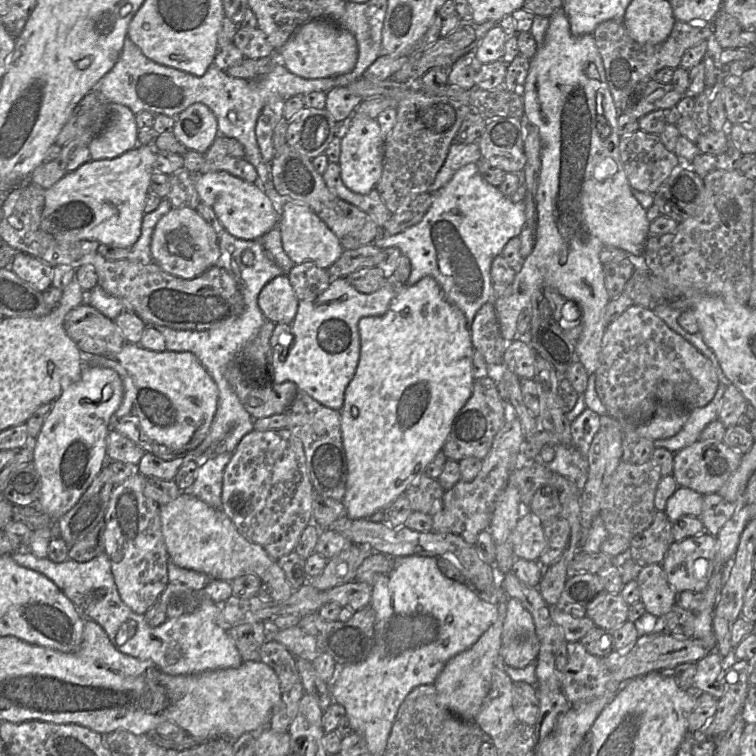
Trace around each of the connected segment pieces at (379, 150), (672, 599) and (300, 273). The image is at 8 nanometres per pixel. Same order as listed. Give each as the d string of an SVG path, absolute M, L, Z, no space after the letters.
M352 114L351 125L341 138L339 166L341 179L352 192L366 195L376 189L384 166L384 139L376 119L363 114Z
M661 564L642 566L636 581L640 589L640 600L648 613L662 617L677 604L678 593L668 584Z
M312 262L294 265L287 275L299 301L314 300L332 281L328 269L319 268Z

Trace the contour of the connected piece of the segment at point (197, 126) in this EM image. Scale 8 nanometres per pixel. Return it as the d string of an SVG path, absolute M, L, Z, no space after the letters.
M194 103L174 118L172 134L188 150L205 154L219 136L217 118L205 104Z

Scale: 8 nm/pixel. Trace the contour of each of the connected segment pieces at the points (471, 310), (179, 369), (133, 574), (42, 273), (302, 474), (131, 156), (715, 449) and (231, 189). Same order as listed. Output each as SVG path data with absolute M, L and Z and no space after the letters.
M476 163L460 168L452 179L433 194L433 202L423 219L403 232L377 237L373 242L382 250L397 247L410 259L411 272L406 285L414 285L426 276L433 277L441 287L446 299L460 309L471 326L478 310L492 301L491 264L501 255L507 242L518 237L526 222L525 202L514 203L498 187L489 184L479 173Z
M127 342L121 351L108 355L82 354L89 366L111 368L122 379L124 396L110 419L110 429L128 437L145 450L164 460L184 457L207 436L218 407L218 387L198 358L189 351L152 351L140 344Z
M137 472L115 485L104 515L103 551L110 560L121 600L137 614L144 614L158 601L169 583L169 555L162 534L160 506L145 496L144 484L145 477Z
M19 252L13 257L10 268L19 278L40 292L52 286L54 267L36 257Z
M287 428L254 429L241 439L225 467L221 510L244 537L278 560L294 551L303 530L313 523L313 495L301 440Z
M137 145L113 159L90 160L73 172L68 172L52 187L45 190L45 203L41 217L41 229L52 234L60 243L92 240L130 249L141 234L144 207L157 150L152 145Z
M697 441L674 453L672 476L679 487L692 489L701 495L717 493L738 468L741 455L722 441Z
M226 171L195 175L200 202L211 207L224 229L244 240L260 240L272 228L279 227L279 214L259 184L248 183Z

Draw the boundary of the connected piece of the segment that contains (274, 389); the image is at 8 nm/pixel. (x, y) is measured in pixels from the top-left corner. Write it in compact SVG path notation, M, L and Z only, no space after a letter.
M266 320L259 333L240 351L227 367L226 378L247 412L254 418L284 413L294 401L298 387L292 381L281 384L274 380L270 338L276 324Z

